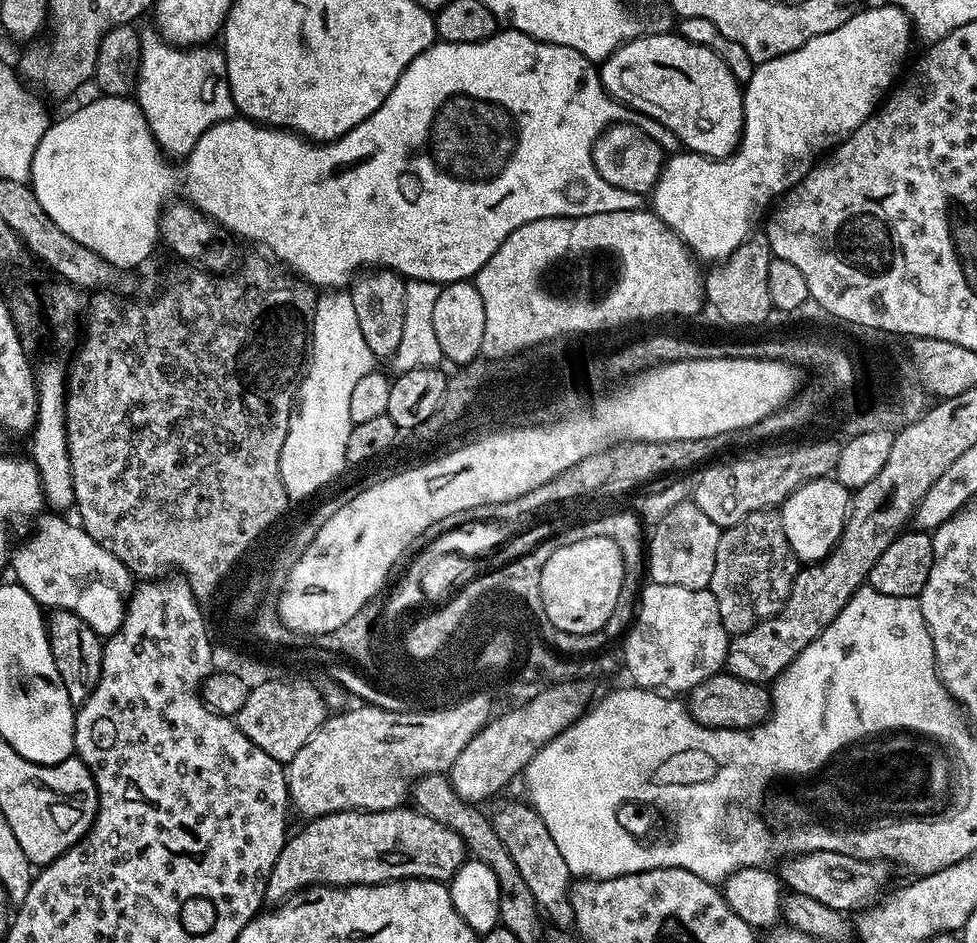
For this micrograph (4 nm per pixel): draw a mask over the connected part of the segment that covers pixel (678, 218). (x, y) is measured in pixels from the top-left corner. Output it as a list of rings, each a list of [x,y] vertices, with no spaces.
[[[884,2],[877,8],[866,9],[865,12],[853,11],[848,20],[842,22],[842,26],[838,26],[826,34],[818,34],[814,38],[810,38],[810,42],[798,46],[798,50],[794,50],[790,54],[782,54],[778,58],[770,58],[764,64],[757,64],[750,82],[743,85],[742,88],[744,93],[744,129],[740,135],[740,144],[735,152],[730,156],[725,156],[722,160],[711,160],[709,156],[699,156],[697,152],[687,150],[680,150],[680,153],[677,151],[675,154],[669,155],[660,172],[660,181],[650,193],[651,211],[655,212],[656,217],[688,245],[693,257],[699,258],[701,261],[703,261],[702,259],[712,260],[708,262],[725,260],[730,253],[738,250],[738,246],[742,246],[742,242],[747,236],[753,235],[752,223],[755,222],[759,212],[765,211],[764,213],[767,213],[773,207],[774,202],[779,201],[785,192],[791,190],[821,157],[831,153],[836,145],[844,141],[854,130],[858,130],[858,126],[862,126],[862,122],[866,122],[866,118],[876,111],[881,101],[892,91],[905,67],[904,59],[908,56],[908,43],[911,40],[914,40],[914,29],[908,15],[901,8],[894,7],[891,2]]]

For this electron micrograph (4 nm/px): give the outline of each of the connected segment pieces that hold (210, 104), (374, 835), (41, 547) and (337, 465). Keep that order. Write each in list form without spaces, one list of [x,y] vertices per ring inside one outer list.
[[[155,31],[140,32],[140,73],[136,79],[134,99],[152,131],[152,137],[169,157],[187,157],[194,150],[198,138],[223,120],[233,119],[237,115],[236,104],[232,100],[232,91],[228,85],[228,67],[224,53],[216,46],[177,46],[169,44]]]
[[[401,806],[390,810],[378,810],[377,812],[335,812],[334,814],[326,814],[325,816],[309,819],[305,824],[308,825],[301,832],[294,833],[295,831],[293,831],[284,841],[282,850],[278,854],[278,862],[274,862],[274,870],[270,870],[270,878],[266,882],[266,890],[264,891],[265,905],[279,906],[285,900],[295,896],[297,892],[304,891],[305,888],[318,888],[321,886],[351,888],[353,884],[388,884],[392,880],[438,880],[448,882],[466,861],[466,849],[463,838],[454,830],[450,830],[450,826],[442,826],[442,822],[430,818],[425,812],[419,811],[412,806]]]
[[[41,514],[35,517],[36,529],[29,540],[15,545],[10,556],[10,570],[15,583],[21,584],[40,603],[41,609],[61,608],[78,614],[97,636],[107,638],[122,626],[128,597],[134,588],[134,577],[128,567],[110,550],[102,550],[79,523],[72,524],[60,514]]]
[[[328,290],[317,299],[312,323],[310,359],[300,382],[292,421],[282,446],[280,473],[289,501],[304,500],[324,488],[346,468],[346,438],[350,438],[350,393],[359,380],[377,367],[376,356],[366,346],[352,297],[344,290]]]

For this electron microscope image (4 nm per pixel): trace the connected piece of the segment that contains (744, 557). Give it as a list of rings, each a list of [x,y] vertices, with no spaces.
[[[766,508],[751,512],[742,522],[723,529],[708,588],[718,602],[718,614],[729,637],[777,616],[790,594],[797,571],[798,561],[790,542],[786,542],[779,511]]]

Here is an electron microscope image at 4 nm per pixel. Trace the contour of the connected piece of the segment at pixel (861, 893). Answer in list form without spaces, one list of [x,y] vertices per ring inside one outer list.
[[[805,852],[795,858],[797,860],[792,860],[789,864],[784,862],[779,865],[778,875],[783,887],[798,894],[806,894],[843,914],[852,914],[869,907],[888,884],[890,868],[884,862],[859,860],[837,852]]]

